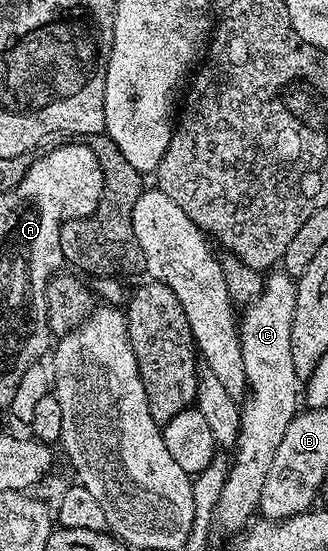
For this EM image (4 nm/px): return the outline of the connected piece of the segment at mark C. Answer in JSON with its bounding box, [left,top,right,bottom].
[214,270,298,534]

